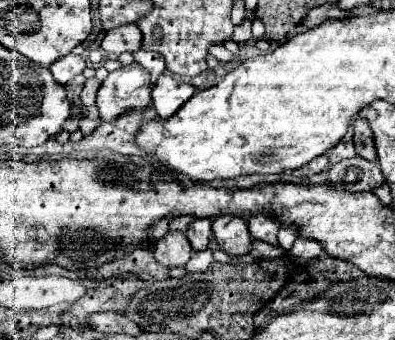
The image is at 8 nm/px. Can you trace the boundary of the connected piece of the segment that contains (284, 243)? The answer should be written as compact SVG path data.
M293 226L291 228L281 228L277 238L279 238L279 246L283 250L289 250L293 246L293 242L295 242L295 228Z

